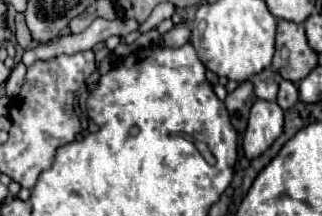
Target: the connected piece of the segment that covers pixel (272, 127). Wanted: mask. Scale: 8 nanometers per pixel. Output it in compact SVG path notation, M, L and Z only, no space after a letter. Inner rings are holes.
M257 99L249 113L247 133L243 135L243 153L247 159L259 157L283 131L283 109L275 101Z

